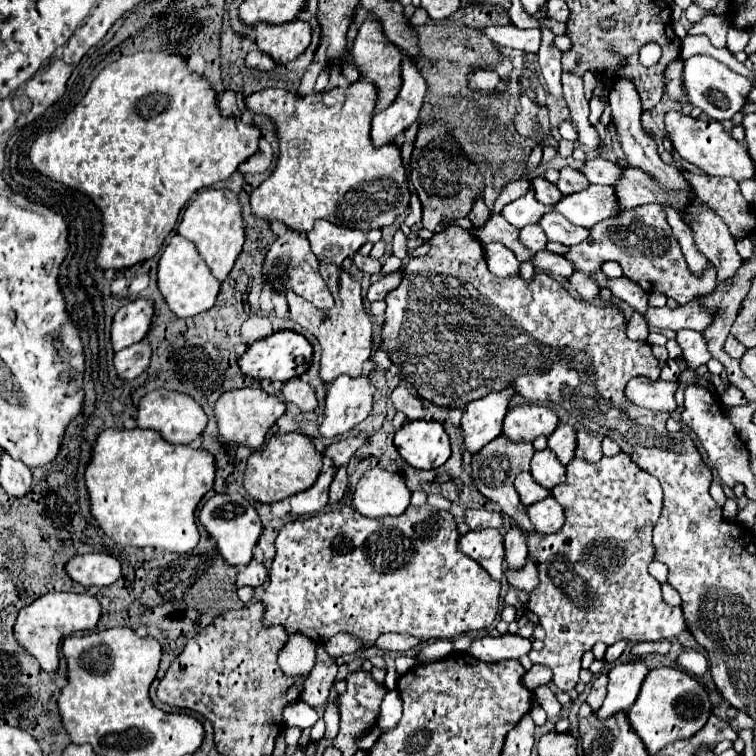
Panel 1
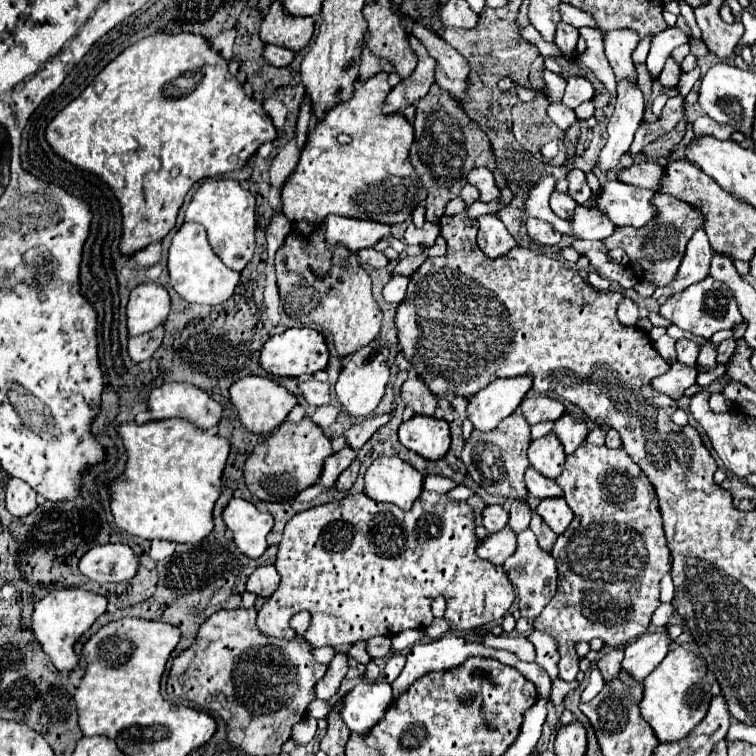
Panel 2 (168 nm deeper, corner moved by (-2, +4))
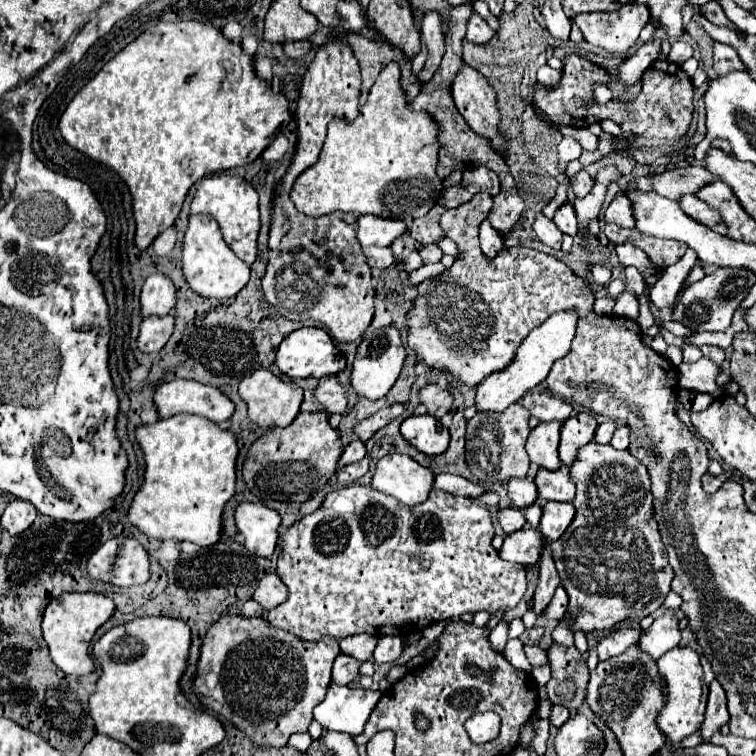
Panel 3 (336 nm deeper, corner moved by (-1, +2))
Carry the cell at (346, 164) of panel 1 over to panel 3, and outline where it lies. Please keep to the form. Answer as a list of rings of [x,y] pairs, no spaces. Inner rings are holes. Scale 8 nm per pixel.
[[[389,63],[377,77],[375,85],[371,87],[369,91],[369,99],[367,103],[361,107],[359,111],[359,117],[353,121],[353,123],[345,123],[343,119],[337,119],[337,121],[331,121],[329,123],[329,131],[327,131],[327,139],[323,143],[323,149],[321,149],[321,155],[319,155],[319,161],[315,165],[311,165],[309,169],[305,169],[297,181],[293,183],[293,189],[291,189],[291,201],[295,203],[295,207],[305,213],[305,215],[318,218],[323,215],[329,215],[333,211],[345,211],[345,213],[355,213],[355,215],[379,215],[379,217],[393,217],[393,219],[405,219],[405,221],[411,221],[415,217],[423,217],[425,213],[429,213],[429,209],[437,203],[441,191],[445,189],[445,183],[437,177],[435,169],[437,169],[437,153],[439,153],[439,129],[437,129],[437,123],[429,117],[429,113],[415,113],[409,103],[407,103],[407,97],[405,97],[405,91],[401,89],[401,71],[399,71],[399,65],[397,63]]]

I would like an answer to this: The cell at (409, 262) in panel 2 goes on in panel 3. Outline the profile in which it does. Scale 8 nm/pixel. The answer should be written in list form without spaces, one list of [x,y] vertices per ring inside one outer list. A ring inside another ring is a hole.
[[[427,245],[421,249],[421,257],[425,263],[439,263],[443,257],[443,251],[437,245]]]

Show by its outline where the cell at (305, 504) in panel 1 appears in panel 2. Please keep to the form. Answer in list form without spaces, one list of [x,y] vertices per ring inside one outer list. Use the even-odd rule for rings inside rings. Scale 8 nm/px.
[[[346,445],[342,451],[330,455],[330,457],[326,459],[326,463],[324,463],[324,469],[322,469],[322,475],[320,475],[320,479],[318,479],[318,485],[322,485],[324,489],[332,489],[334,483],[336,483],[336,479],[338,479],[338,475],[340,475],[354,459],[356,459],[356,451],[350,449],[348,445]]]

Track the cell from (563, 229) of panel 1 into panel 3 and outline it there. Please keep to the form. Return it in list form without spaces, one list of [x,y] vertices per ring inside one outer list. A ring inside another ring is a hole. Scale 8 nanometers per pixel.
[[[619,193],[619,197],[615,197],[609,203],[609,207],[605,211],[605,221],[615,223],[619,227],[635,227],[631,201],[629,201],[629,197],[625,197],[625,193]]]

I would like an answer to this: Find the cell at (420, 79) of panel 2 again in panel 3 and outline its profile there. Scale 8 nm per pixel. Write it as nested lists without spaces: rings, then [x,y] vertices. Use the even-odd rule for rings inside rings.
[[[427,11],[421,25],[423,25],[421,39],[425,41],[429,55],[427,55],[425,69],[417,75],[417,79],[427,83],[433,77],[433,73],[439,69],[441,57],[445,53],[445,29],[443,29],[443,17],[437,11]]]

